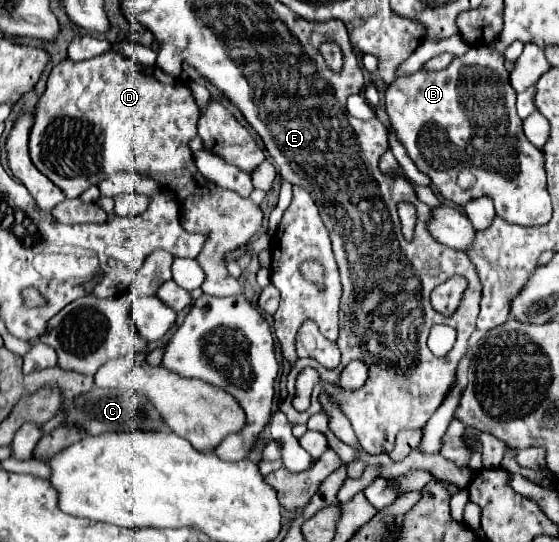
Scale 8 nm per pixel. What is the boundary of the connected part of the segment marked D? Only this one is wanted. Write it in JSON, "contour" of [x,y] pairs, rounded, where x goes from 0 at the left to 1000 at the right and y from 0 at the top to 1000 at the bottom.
{"contour":[[[190,96],[161,111],[129,114],[111,111],[97,122],[79,177],[68,185],[64,218],[54,247],[54,284],[61,306],[86,325],[118,365],[140,365],[161,343],[172,343],[186,332],[186,325],[200,325],[208,317],[236,317],[247,325],[265,325],[279,332],[293,351],[304,351],[322,365],[322,410],[336,428],[372,432],[372,446],[351,476],[369,502],[369,517],[361,524],[365,542],[376,546],[415,546],[433,542],[433,524],[415,513],[404,498],[401,472],[429,454],[436,454],[469,417],[469,387],[447,365],[433,365],[422,354],[394,351],[383,336],[369,336],[369,328],[351,314],[343,299],[343,280],[336,262],[351,251],[351,225],[358,218],[358,199],[347,188],[343,166],[322,148],[297,137],[286,125],[250,122],[250,114],[236,114],[236,107],[222,107],[215,96]]]}

